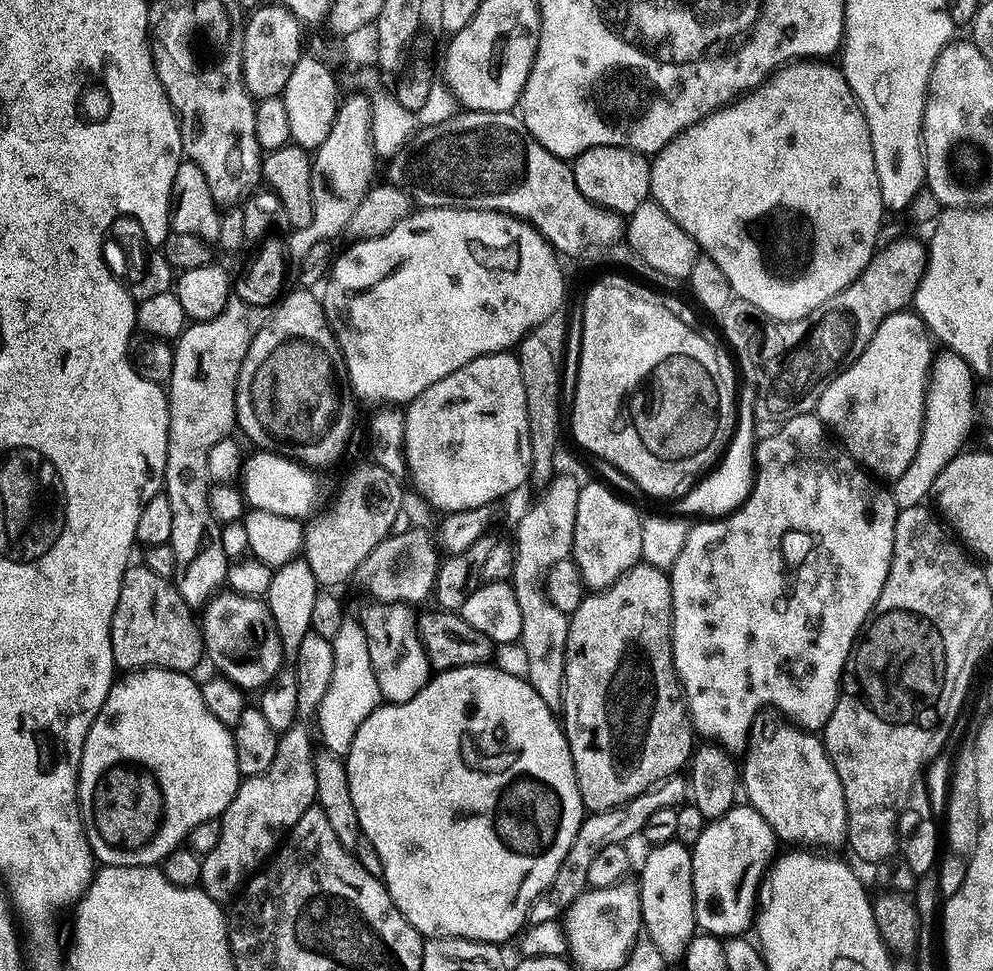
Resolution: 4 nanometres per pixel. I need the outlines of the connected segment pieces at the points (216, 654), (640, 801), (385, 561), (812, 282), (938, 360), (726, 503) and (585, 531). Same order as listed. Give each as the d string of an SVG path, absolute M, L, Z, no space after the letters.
M224 590L208 602L202 615L204 651L221 677L241 690L263 690L281 674L280 663L284 664L286 659L271 612L263 599Z
M683 775L667 776L659 784L647 788L642 794L635 796L630 802L620 804L617 808L588 812L578 826L578 834L574 834L574 842L570 850L566 850L566 858L562 858L562 866L558 866L558 874L550 882L550 886L530 906L527 923L534 925L551 920L559 921L567 913L568 907L588 888L590 861L606 846L615 844L627 845L628 840L643 833L646 822L657 810L676 808L689 799L689 781Z
M410 527L406 534L389 534L364 559L362 576L364 584L373 592L381 604L403 604L417 606L433 595L436 586L436 570L440 567L441 557L436 557L438 544L433 533L427 528Z
M828 62L789 63L774 72L760 87L753 88L729 106L692 124L663 150L655 153L651 166L651 199L662 206L662 210L666 210L666 214L670 214L670 218L674 218L674 222L678 222L678 226L690 234L690 238L694 238L700 252L711 258L722 274L726 274L726 282L730 282L733 297L750 302L750 306L758 306L758 310L771 320L797 320L818 310L818 306L857 280L878 251L876 239L880 236L880 223L886 217L886 209L882 202L882 186L878 186L870 130L864 111L850 90L843 71L839 67L831 68Z
M949 350L941 352L941 356L939 353L939 355L933 359L930 369L930 387L924 399L924 434L920 439L920 445L914 454L914 458L910 462L910 466L906 466L906 470L902 470L902 474L898 479L891 481L890 484L890 491L897 509L919 508L929 499L934 482L938 478L938 474L942 474L942 470L948 465L949 460L957 455L958 449L961 447L959 444L963 442L966 436L971 434L972 424L974 425L974 421L976 420L976 412L972 409L974 373L971 366L964 361L962 357L957 356Z
M748 391L742 393L741 396L739 393L736 426L732 438L728 441L715 467L703 478L700 478L705 478L705 480L697 479L695 483L691 485L693 488L690 489L688 493L685 491L683 495L675 501L675 503L677 502L677 509L675 508L675 511L679 513L681 517L723 518L727 516L729 512L736 511L736 509L744 503L744 499L748 497L748 493L752 491L752 481L754 479L754 439L752 440L752 424L755 425L756 423L756 406L753 393Z
M585 483L578 494L578 514L574 518L574 538L572 539L572 550L570 553L571 559L575 560L578 570L582 570L582 578L585 585L589 589L599 590L601 588L608 588L613 584L619 576L626 574L626 570L630 570L635 564L641 563L642 560L642 526L640 521L642 519L641 513L636 513L636 508L632 504L627 504L620 496L615 496L610 489L604 484L587 484Z

